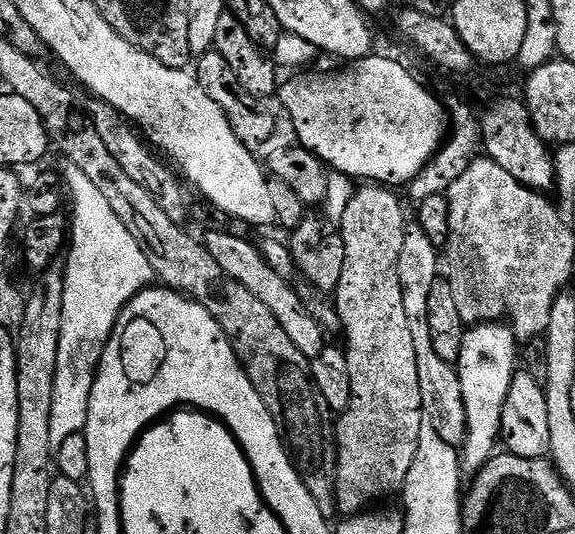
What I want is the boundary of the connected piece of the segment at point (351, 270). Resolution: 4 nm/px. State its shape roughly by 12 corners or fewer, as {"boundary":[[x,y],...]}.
{"boundary":[[363,184],[333,291],[353,380],[343,516],[398,495],[425,420],[399,265],[409,219]]}

